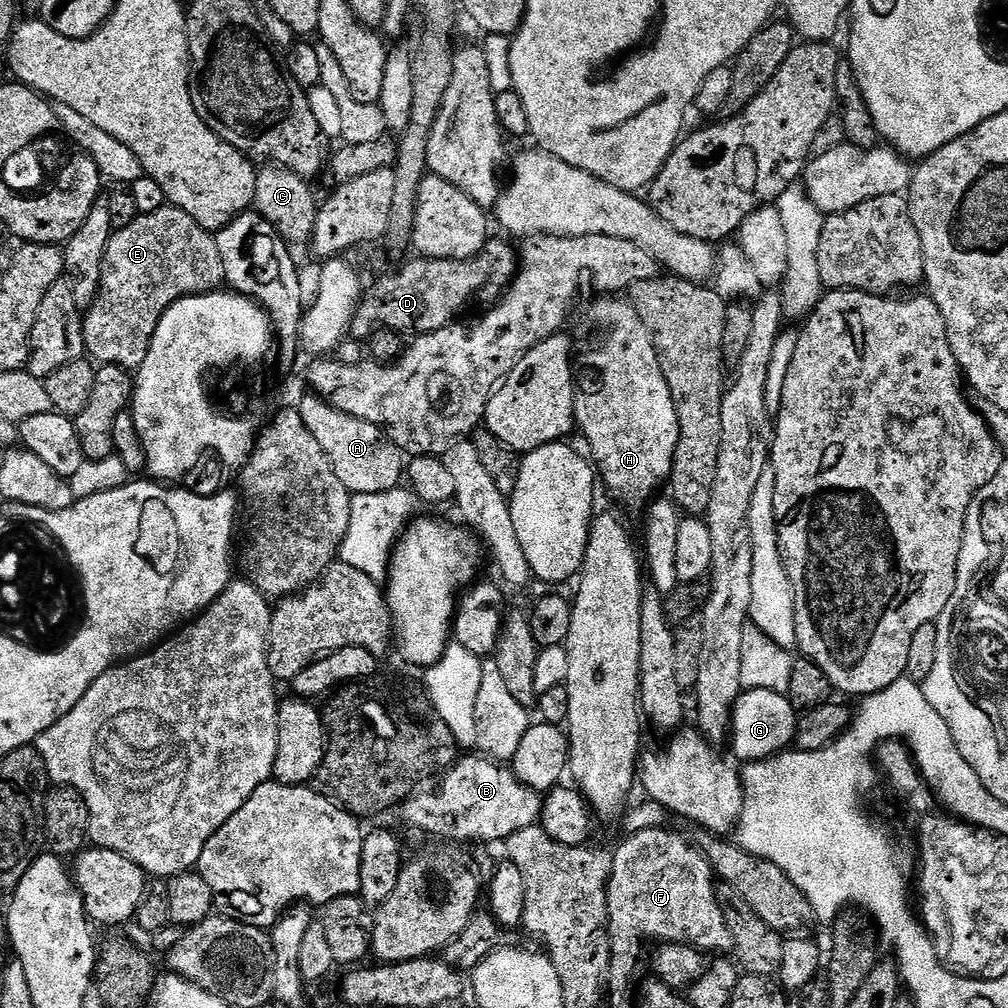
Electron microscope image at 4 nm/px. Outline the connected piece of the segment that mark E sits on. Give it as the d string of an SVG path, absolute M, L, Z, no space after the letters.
M165 206L145 216L137 215L135 219L125 228L117 227L108 239L102 262L100 289L96 300L82 316L87 355L97 365L116 365L127 370L139 369L162 314L175 300L217 291L225 283L224 267L215 235L200 228L198 222L190 218L190 214L180 208Z

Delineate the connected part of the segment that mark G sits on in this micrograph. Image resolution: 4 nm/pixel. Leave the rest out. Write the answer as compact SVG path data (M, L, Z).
M761 688L741 691L730 717L732 752L740 762L766 760L785 751L795 741L797 723L798 713L785 693Z

